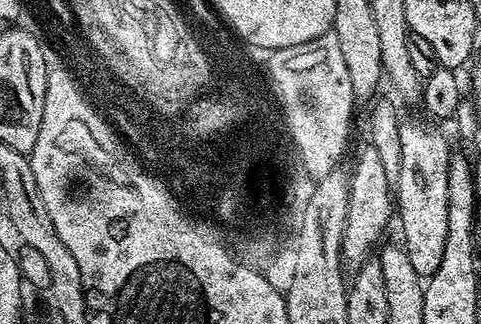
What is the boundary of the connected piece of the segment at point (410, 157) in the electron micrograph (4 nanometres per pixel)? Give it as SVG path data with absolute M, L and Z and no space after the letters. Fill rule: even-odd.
M406 119L399 125L402 158L400 159L400 183L396 187L396 219L402 222L402 240L400 240L400 243L405 250L408 261L412 261L412 269L416 269L416 273L423 277L428 277L432 273L436 273L436 269L440 269L440 260L444 254L444 241L448 238L448 165L452 158L449 141L436 128L429 127L429 125L434 125L431 125L429 122L426 123L421 123L418 119L410 119L408 121Z

